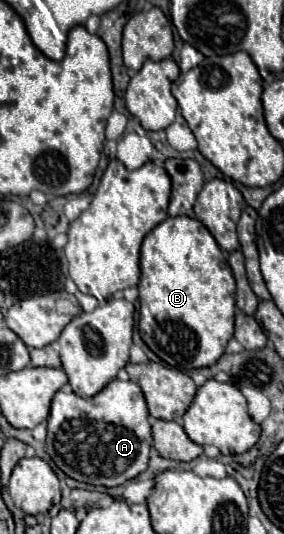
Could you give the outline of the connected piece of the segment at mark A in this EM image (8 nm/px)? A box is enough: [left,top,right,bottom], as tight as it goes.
[47,379,153,487]

